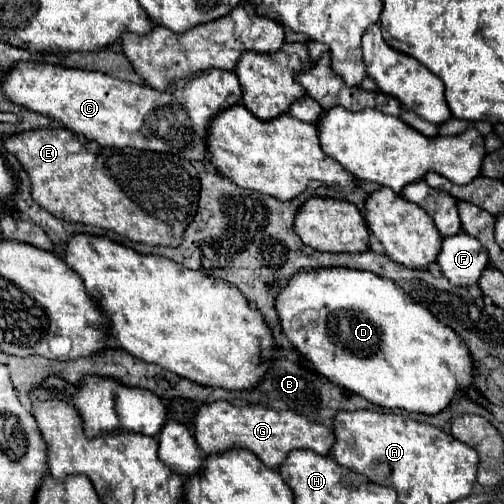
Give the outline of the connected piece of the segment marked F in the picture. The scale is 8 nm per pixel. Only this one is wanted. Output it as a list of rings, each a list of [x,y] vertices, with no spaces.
[[[470,234],[446,236],[438,254],[442,274],[456,286],[476,286],[488,266],[488,250]]]

